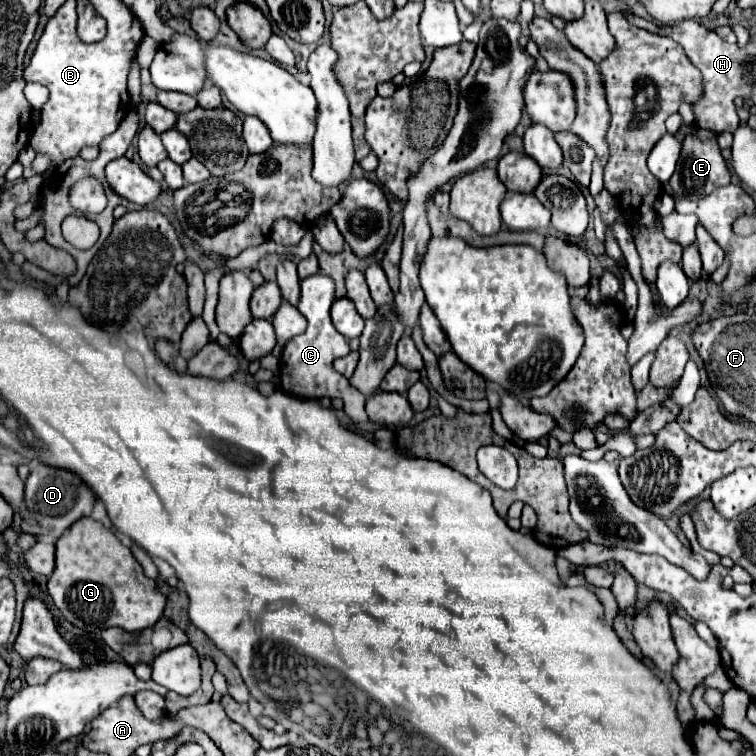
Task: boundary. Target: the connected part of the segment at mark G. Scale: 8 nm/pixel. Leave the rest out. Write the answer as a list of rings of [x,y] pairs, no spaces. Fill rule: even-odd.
[[[92,518],[76,520],[56,542],[56,570],[48,580],[48,592],[62,616],[80,630],[106,630],[118,626],[128,632],[138,632],[154,626],[166,606],[166,596],[158,590],[158,584],[154,580],[144,580],[142,566],[136,562],[130,548],[124,546],[110,528],[104,528],[102,522],[96,522]]]

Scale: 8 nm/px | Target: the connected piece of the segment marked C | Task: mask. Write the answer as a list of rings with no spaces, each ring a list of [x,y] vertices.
[[[314,274],[310,278],[304,278],[300,286],[302,286],[302,294],[300,294],[298,310],[308,320],[308,328],[304,334],[294,336],[284,346],[282,352],[282,366],[290,376],[290,394],[300,398],[340,398],[344,400],[344,412],[352,416],[354,422],[364,422],[368,420],[364,412],[364,402],[366,402],[364,394],[358,392],[348,378],[344,378],[332,368],[334,358],[346,356],[350,352],[346,338],[336,332],[330,320],[330,306],[334,302],[334,282],[330,276]]]

